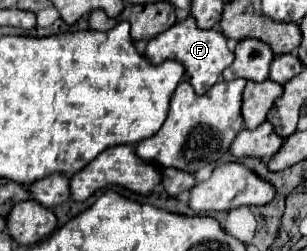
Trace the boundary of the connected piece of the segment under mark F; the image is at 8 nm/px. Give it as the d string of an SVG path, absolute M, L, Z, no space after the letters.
M188 16L182 22L176 22L172 28L168 28L166 32L158 34L156 38L152 38L146 46L144 56L150 60L150 64L158 66L166 60L176 60L184 66L184 74L186 80L192 84L192 88L196 90L198 96L202 96L204 92L208 92L222 76L222 70L228 68L234 60L234 52L228 50L226 46L226 38L220 30L200 30L194 24L194 18Z

